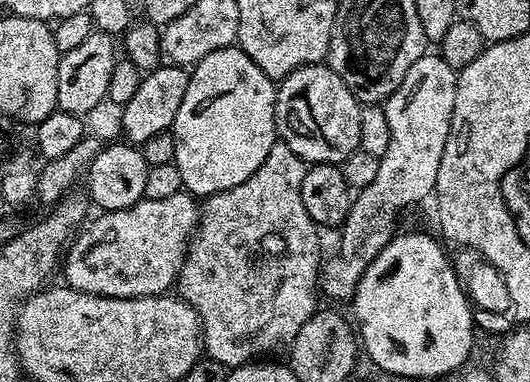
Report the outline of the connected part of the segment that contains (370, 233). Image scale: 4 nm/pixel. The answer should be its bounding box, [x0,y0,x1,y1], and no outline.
[320,54,457,301]

